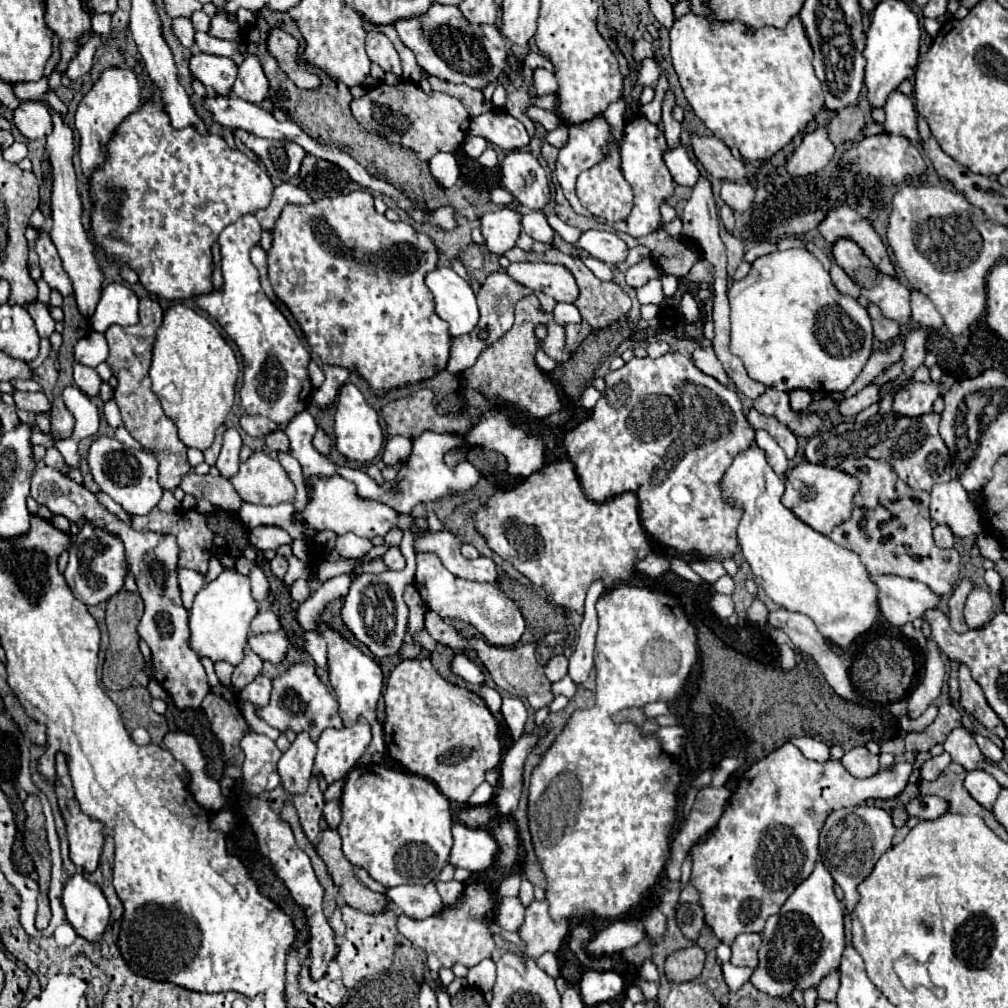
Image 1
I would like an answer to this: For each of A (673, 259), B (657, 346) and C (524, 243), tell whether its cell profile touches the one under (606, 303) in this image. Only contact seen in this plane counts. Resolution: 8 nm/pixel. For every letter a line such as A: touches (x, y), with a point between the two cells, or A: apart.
A: apart
B: apart
C: touches (532, 251)

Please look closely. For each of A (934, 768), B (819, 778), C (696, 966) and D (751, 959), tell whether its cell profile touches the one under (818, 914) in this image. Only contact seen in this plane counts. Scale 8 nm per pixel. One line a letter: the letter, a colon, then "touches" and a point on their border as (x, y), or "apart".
A: apart
B: touches (788, 897)
C: apart
D: touches (758, 950)

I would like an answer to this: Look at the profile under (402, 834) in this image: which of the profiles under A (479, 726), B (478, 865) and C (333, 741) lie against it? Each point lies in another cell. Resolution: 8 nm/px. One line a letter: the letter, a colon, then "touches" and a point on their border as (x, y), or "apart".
A: touches (433, 782)
B: touches (453, 840)
C: touches (351, 769)

